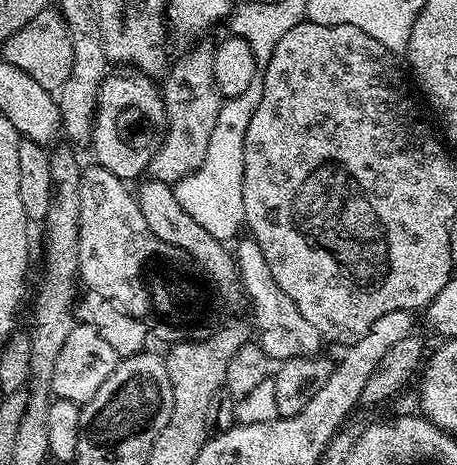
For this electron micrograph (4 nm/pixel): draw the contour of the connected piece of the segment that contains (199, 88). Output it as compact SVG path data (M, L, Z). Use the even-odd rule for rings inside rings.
M206 39L199 40L195 45L198 46L187 57L169 66L165 74L166 82L163 80L160 85L166 108L166 137L148 170L149 176L155 181L177 183L181 177L194 173L200 163L204 163L208 139L212 139L212 127L216 127L216 115L220 115L224 98L218 92L212 71L214 45L206 42Z

